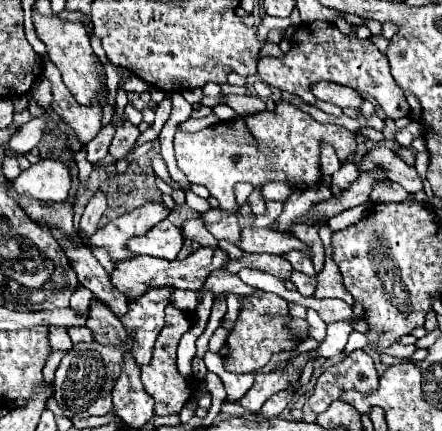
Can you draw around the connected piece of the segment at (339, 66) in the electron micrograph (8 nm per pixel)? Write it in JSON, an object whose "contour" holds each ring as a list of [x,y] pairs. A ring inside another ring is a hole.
{"contour":[[[314,21],[314,23],[300,25],[292,37],[292,49],[282,57],[270,57],[270,55],[262,57],[258,61],[258,75],[266,85],[272,85],[280,91],[292,93],[292,95],[300,97],[302,101],[316,105],[324,113],[330,113],[336,117],[342,115],[342,109],[334,107],[332,103],[318,101],[310,91],[312,83],[334,81],[334,83],[352,87],[364,95],[370,95],[378,101],[378,105],[384,109],[386,117],[390,117],[390,119],[406,117],[410,111],[404,93],[400,91],[400,87],[396,85],[396,81],[390,73],[386,55],[380,53],[372,41],[354,37],[354,31],[352,31],[352,35],[344,37],[334,23],[326,23],[326,21]]]}

